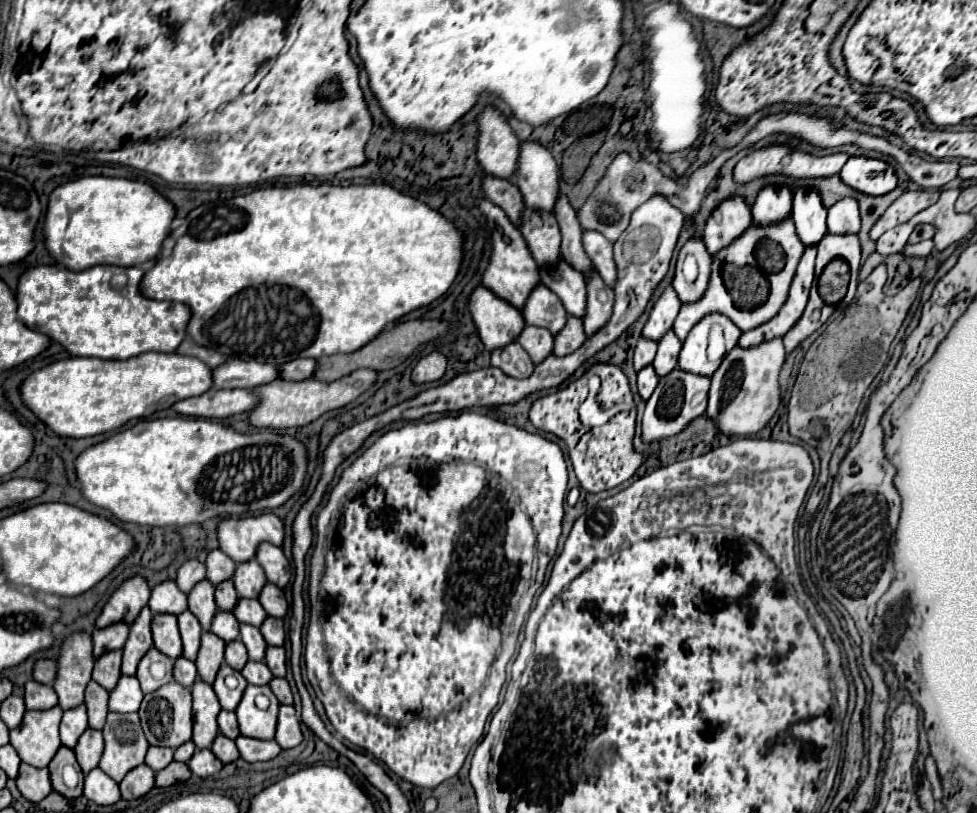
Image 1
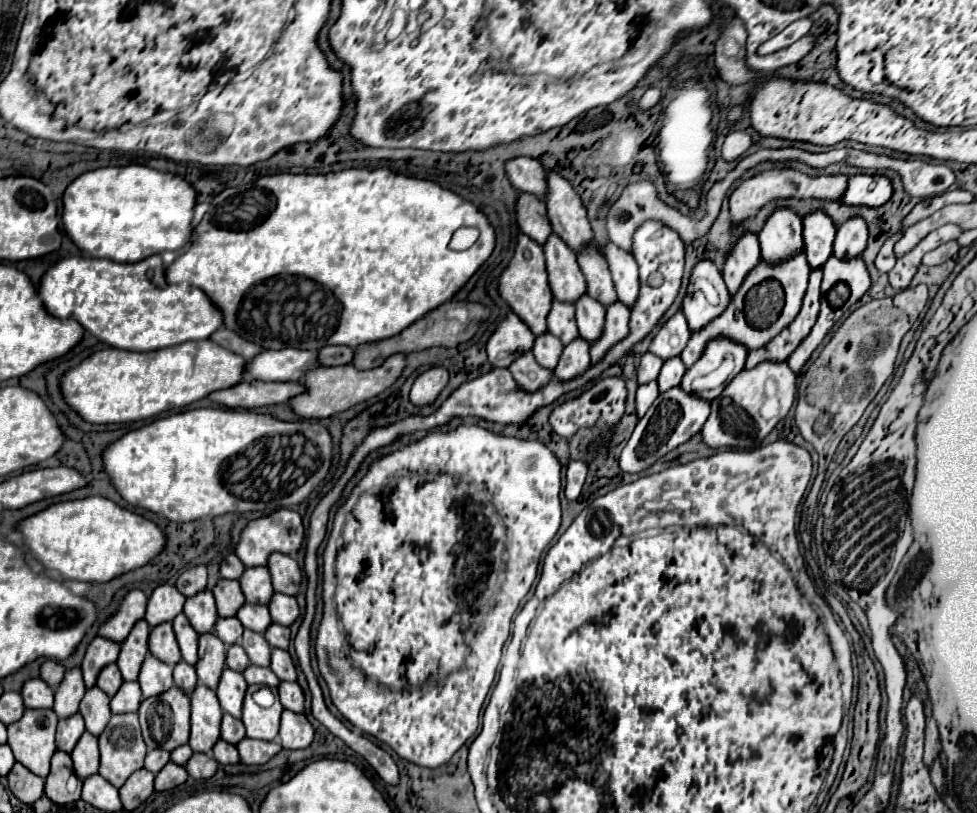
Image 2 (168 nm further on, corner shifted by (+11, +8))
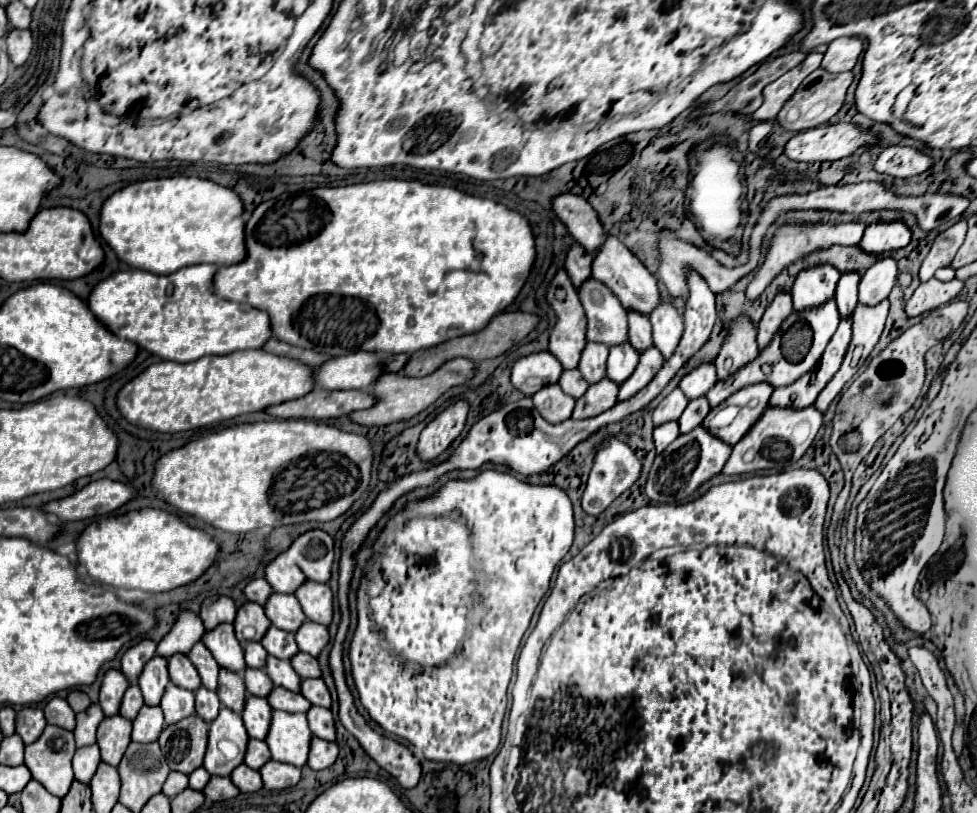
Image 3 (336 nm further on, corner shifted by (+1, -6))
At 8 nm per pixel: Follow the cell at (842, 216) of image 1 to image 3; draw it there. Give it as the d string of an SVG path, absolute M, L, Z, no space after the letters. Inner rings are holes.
M880 255L874 265L870 265L860 277L860 303L876 305L888 297L892 285L896 283L896 261L890 255Z

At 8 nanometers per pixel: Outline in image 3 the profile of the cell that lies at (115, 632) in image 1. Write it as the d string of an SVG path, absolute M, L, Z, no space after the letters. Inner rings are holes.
M118 669L106 671L102 685L100 685L100 707L102 707L104 715L116 715L118 713L120 699L128 687L130 687L130 683L122 671L118 671Z

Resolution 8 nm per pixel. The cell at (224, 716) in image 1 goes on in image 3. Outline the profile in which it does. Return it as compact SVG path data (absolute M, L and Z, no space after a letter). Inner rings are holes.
M248 739L248 751L244 755L244 763L252 769L260 769L270 759L268 745L260 739Z

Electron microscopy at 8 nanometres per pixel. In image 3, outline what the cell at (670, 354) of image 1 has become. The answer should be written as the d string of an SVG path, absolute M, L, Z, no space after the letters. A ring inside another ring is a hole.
M700 397L700 399L692 399L688 401L688 407L684 407L682 415L680 415L680 431L690 431L694 429L698 423L702 423L702 419L706 417L710 405L706 401L706 397Z

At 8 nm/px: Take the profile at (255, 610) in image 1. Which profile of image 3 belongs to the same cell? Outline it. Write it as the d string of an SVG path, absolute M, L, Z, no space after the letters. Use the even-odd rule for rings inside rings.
M268 627L268 635L264 635L264 641L260 641L262 647L278 657L278 659L290 659L292 655L298 653L298 647L296 647L296 641L294 641L294 635L288 635L286 631L280 631L278 627Z

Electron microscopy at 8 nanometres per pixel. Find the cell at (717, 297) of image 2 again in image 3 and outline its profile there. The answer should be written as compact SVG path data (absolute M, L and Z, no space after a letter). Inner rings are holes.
M738 315L726 325L722 347L714 359L714 367L720 379L738 371L744 363L756 357L756 325L748 315Z

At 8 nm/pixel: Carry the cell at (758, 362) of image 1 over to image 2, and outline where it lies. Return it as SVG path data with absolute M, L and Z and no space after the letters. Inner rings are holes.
M764 361L754 369L744 369L722 393L718 401L712 401L712 413L702 429L702 439L712 449L736 447L736 449L756 449L762 447L762 441L774 431L780 419L788 415L794 407L798 395L796 375L788 365L778 365ZM774 397L774 399L772 399ZM772 405L772 411L768 409Z

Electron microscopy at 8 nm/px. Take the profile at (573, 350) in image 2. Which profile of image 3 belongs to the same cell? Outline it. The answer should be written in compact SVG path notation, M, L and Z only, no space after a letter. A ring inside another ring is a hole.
M604 377L600 379L600 383L592 383L588 391L580 399L576 399L572 417L586 419L598 415L600 411L606 411L616 403L616 395L618 395L618 385L612 383L612 379Z

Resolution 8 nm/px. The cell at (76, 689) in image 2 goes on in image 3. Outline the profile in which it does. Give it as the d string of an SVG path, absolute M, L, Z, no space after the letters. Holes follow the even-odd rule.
M92 703L92 707L88 707L88 711L80 711L76 713L76 727L74 727L74 739L78 747L96 743L96 727L102 721L104 713L100 709L100 705Z

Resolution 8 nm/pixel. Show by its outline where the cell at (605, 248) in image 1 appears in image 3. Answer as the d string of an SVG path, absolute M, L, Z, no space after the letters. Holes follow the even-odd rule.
M660 299L656 305L656 311L648 315L648 321L652 323L652 339L656 349L664 355L670 357L674 353L674 347L682 335L682 317L674 309L674 305L666 299Z

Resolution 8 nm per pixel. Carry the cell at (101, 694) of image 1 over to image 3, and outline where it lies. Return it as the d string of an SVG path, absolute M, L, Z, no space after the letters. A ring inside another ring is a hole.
M112 715L104 717L100 727L98 727L98 737L96 743L100 745L100 755L102 761L116 767L130 743L130 733L132 733L132 723L124 719L122 715Z

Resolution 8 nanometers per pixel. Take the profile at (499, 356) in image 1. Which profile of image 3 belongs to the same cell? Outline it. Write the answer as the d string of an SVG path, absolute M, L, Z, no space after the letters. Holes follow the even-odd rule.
M546 385L540 391L532 395L534 407L540 411L540 415L550 423L560 423L572 415L574 399L570 395L564 395L558 385Z

